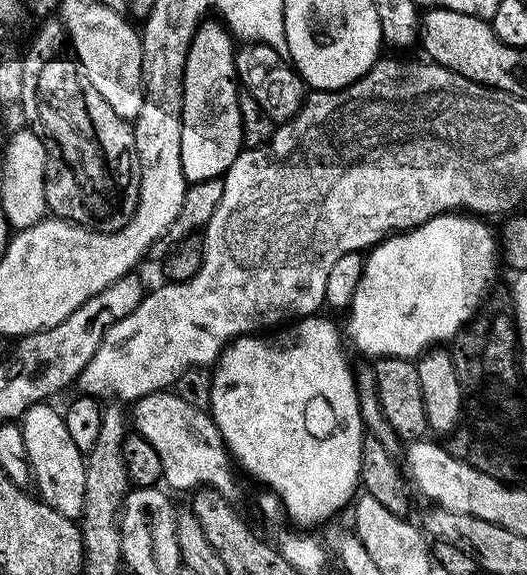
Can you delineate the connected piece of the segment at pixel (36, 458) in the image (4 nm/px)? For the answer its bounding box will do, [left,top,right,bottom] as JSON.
[19,403,86,511]

